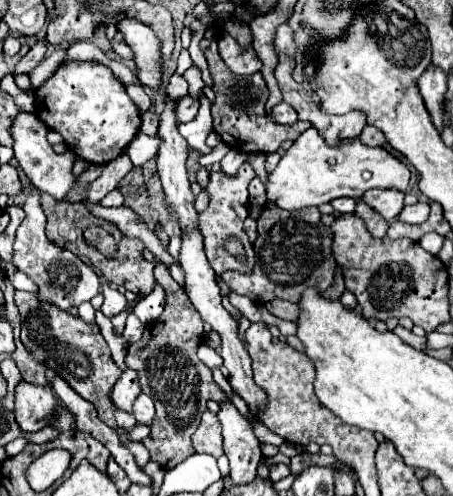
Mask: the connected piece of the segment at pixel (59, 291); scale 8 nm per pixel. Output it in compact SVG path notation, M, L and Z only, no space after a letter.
M32 189L32 193L26 197L26 205L24 205L26 217L16 231L12 263L16 265L16 269L24 271L38 285L40 301L52 303L52 305L60 307L62 311L68 311L70 307L78 307L80 303L90 301L94 295L98 295L100 281L98 281L98 275L86 263L82 263L78 257L74 257L74 253L70 253L68 249L58 249L56 245L50 245L50 241L46 239L46 233L44 233L46 215L40 207L38 197L40 197L38 189Z

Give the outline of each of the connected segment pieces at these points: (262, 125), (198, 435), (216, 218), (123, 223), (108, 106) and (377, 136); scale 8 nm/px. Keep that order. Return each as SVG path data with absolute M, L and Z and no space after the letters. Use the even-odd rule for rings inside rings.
M202 39L200 49L208 61L210 75L216 83L216 87L214 87L216 101L212 103L214 131L220 135L220 139L226 145L230 145L238 151L244 151L244 153L276 153L280 149L282 141L286 141L286 127L270 121L266 115L264 105L268 99L268 87L266 87L266 81L262 79L262 75L254 73L250 77L234 77L234 73L230 73L218 57L216 39Z
M206 411L202 415L202 423L196 429L192 443L196 447L196 453L208 453L212 457L220 457L224 455L222 449L222 425L218 421L218 417L210 411Z
M244 163L238 177L228 177L224 173L210 173L210 183L206 187L206 193L208 193L208 207L198 215L198 231L202 233L204 237L204 251L206 251L206 259L208 263L212 265L212 269L222 275L224 271L228 269L236 269L236 271L242 271L242 273L250 273L250 269L254 267L254 251L252 251L252 245L246 237L246 233L242 231L242 223L244 219L248 217L248 183L256 177L254 169L250 167L250 163ZM230 237L236 237L242 245L244 245L244 251L246 251L246 263L238 261L234 255L230 255L226 249L224 249L224 243L230 239Z
M86 203L88 211L96 217L102 217L106 221L112 221L118 225L118 229L126 235L126 237L132 237L132 239L140 239L144 241L144 245L160 259L166 266L172 263L179 263L179 261L173 258L165 249L160 247L158 239L152 235L152 231L148 229L148 225L140 219L138 213L134 213L130 207L116 207L116 209L106 209L102 205L94 205L94 203Z
M64 61L60 69L34 91L38 117L64 137L66 147L80 159L106 165L126 151L140 131L140 111L114 73L94 61Z
M366 125L362 135L360 135L360 141L368 147L384 147L386 145L386 137L382 137L382 133L378 133L378 129L374 129L372 125Z

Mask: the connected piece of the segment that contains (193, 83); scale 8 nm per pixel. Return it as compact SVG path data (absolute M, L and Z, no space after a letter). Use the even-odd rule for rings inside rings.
M194 65L190 67L186 73L184 73L184 79L188 81L190 85L190 95L200 95L200 89L204 87L204 81L202 81L202 73L200 69Z

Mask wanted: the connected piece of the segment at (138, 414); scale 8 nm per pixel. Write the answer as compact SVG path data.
M140 393L138 399L134 401L134 417L136 417L138 423L144 423L148 427L152 425L152 421L154 421L154 403L148 395Z

